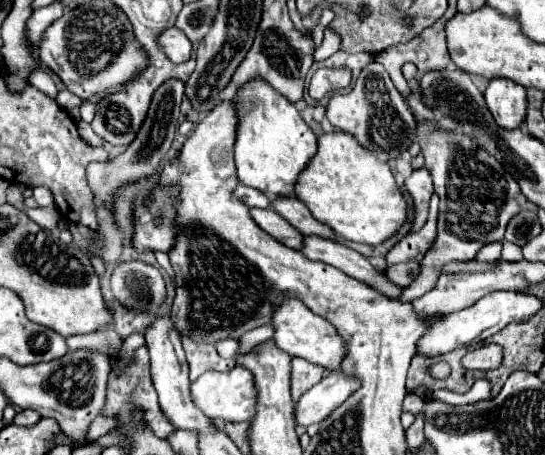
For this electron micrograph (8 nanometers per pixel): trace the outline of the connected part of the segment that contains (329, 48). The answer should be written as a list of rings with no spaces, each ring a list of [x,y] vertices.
[[[328,27],[326,33],[324,33],[324,41],[322,41],[322,45],[316,49],[316,53],[318,53],[320,59],[328,59],[328,57],[334,55],[338,49],[340,49],[340,35],[334,33],[334,29]]]

